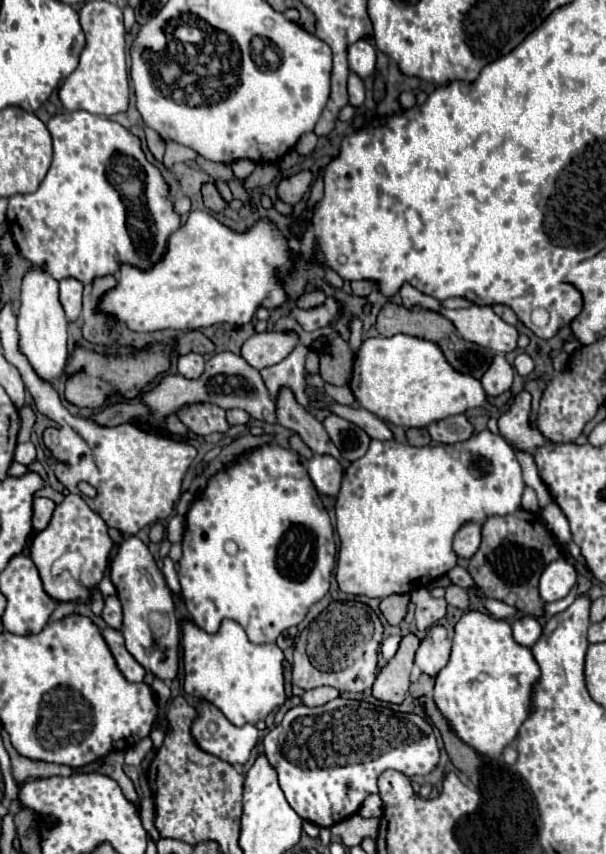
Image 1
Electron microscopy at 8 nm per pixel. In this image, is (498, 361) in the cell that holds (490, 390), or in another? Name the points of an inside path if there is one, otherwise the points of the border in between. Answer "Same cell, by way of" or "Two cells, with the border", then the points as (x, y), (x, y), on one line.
Same cell, by way of (489, 387)

